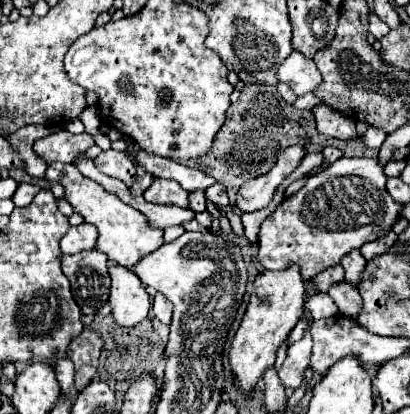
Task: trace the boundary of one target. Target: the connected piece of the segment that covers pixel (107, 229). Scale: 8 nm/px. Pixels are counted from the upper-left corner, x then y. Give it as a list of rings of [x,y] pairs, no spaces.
[[[51,164],[47,166],[45,178],[53,184],[61,184],[65,190],[65,200],[73,206],[73,210],[99,230],[97,250],[107,254],[109,260],[131,268],[139,260],[139,256],[145,256],[163,244],[163,232],[151,230],[147,218],[139,210],[121,202],[115,194],[107,192],[97,182],[85,178],[73,164]]]

